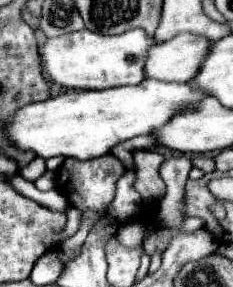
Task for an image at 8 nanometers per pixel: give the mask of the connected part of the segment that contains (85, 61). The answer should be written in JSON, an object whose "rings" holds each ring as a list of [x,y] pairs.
{"rings":[[[88,29],[60,35],[56,39],[46,37],[42,45],[38,45],[40,65],[44,75],[62,87],[68,89],[108,89],[108,87],[122,87],[122,85],[138,85],[142,77],[144,55],[150,45],[156,41],[146,37],[142,29],[126,31],[122,35],[100,35]]]}

